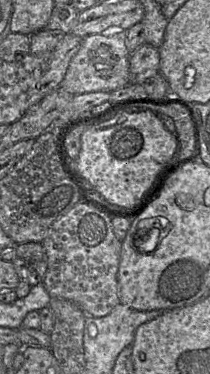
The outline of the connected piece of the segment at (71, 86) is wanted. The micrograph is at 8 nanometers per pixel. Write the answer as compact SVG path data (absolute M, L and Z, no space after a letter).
M113 30L84 37L78 52L69 63L60 87L75 96L97 91L112 92L128 85L131 74L126 37L126 30Z

